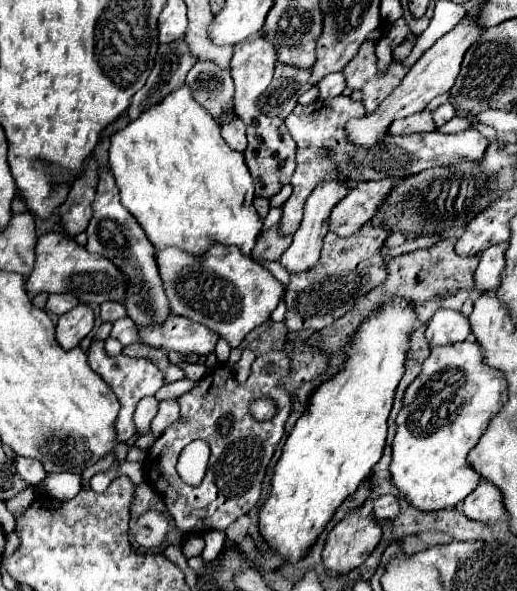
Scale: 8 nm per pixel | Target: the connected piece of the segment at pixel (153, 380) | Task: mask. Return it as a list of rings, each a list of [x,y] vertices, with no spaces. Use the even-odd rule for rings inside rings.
[[[96,340],[92,342],[90,346],[90,352],[88,352],[88,364],[90,368],[102,376],[102,380],[112,388],[112,392],[118,396],[120,400],[120,412],[118,412],[118,418],[116,418],[116,440],[118,442],[126,442],[128,438],[132,438],[136,434],[136,428],[134,428],[134,420],[132,420],[132,414],[136,410],[136,404],[146,398],[146,396],[154,396],[158,388],[164,386],[164,380],[162,380],[162,372],[158,372],[158,366],[154,366],[150,360],[146,358],[130,358],[130,356],[124,356],[124,354],[118,354],[118,356],[108,356],[106,350],[104,350],[104,342],[102,340]]]

